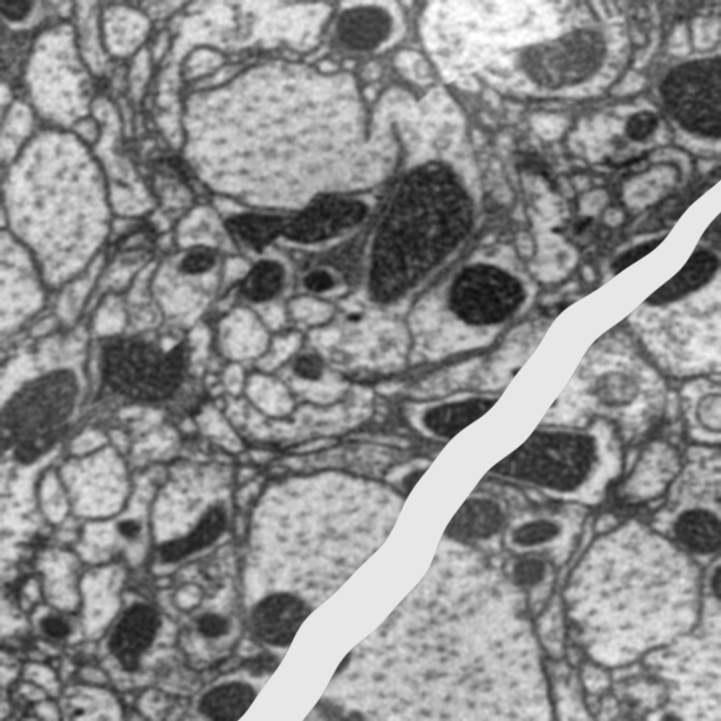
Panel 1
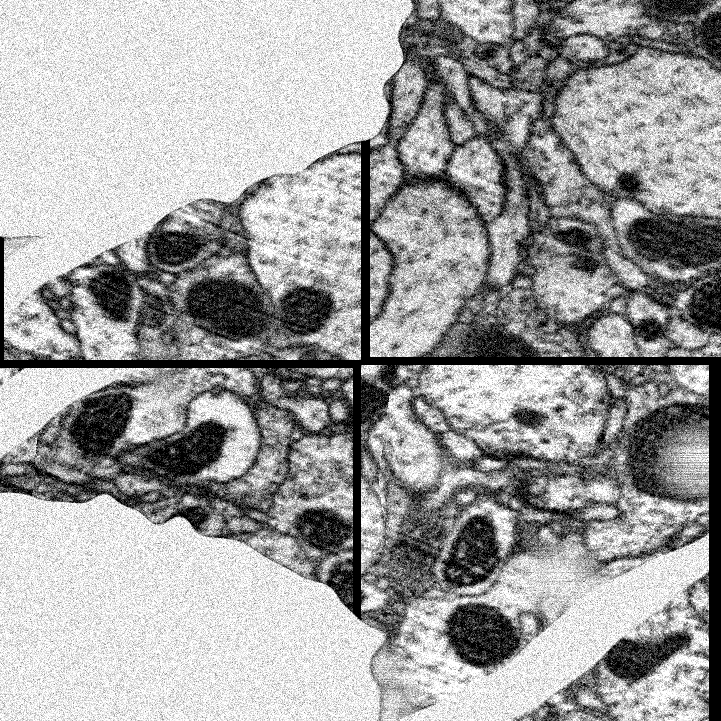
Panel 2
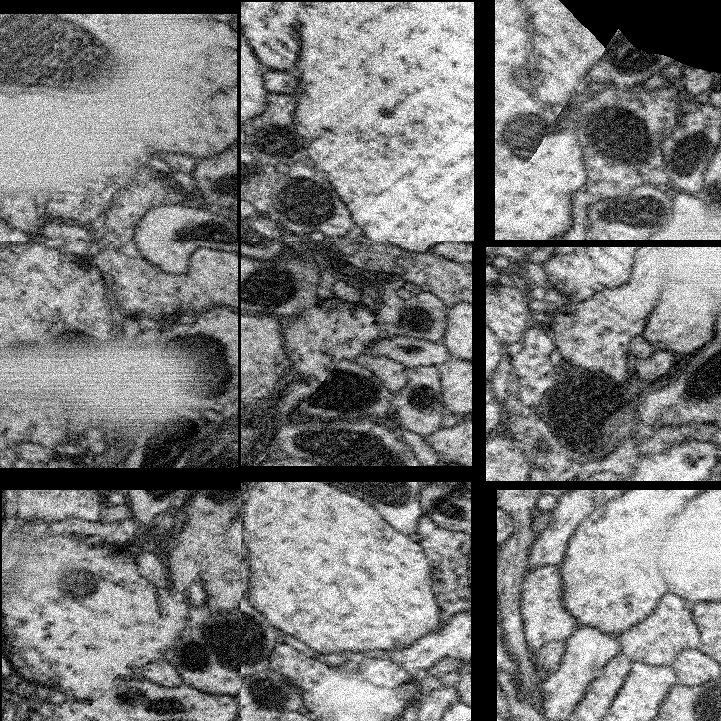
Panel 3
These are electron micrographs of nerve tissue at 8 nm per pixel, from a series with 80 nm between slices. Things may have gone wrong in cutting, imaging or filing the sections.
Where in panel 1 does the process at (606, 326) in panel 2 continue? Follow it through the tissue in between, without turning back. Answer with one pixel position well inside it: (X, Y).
(241, 336)

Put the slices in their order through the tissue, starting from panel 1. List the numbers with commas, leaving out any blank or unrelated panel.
1, 3, 2

